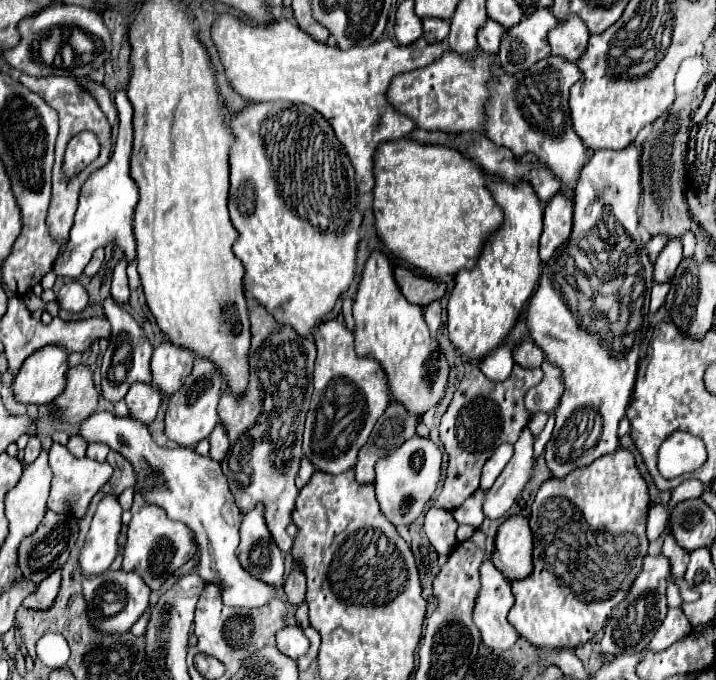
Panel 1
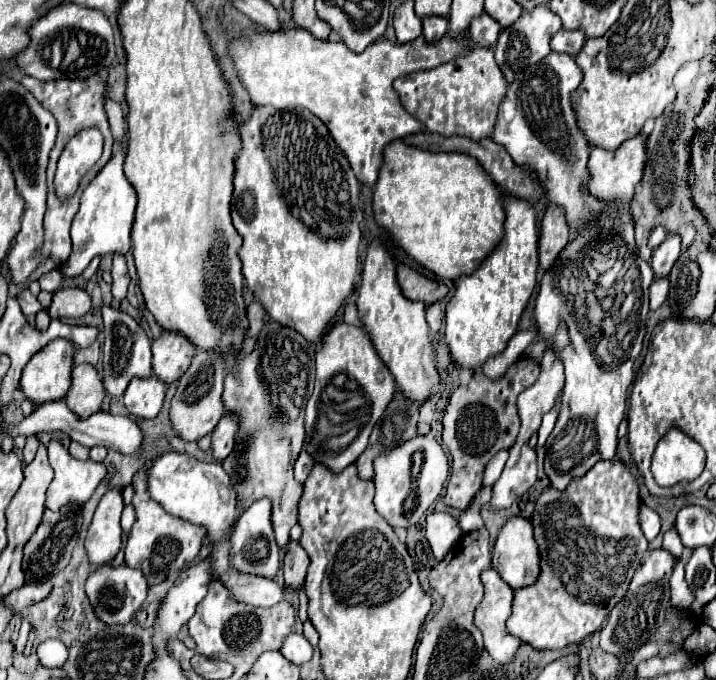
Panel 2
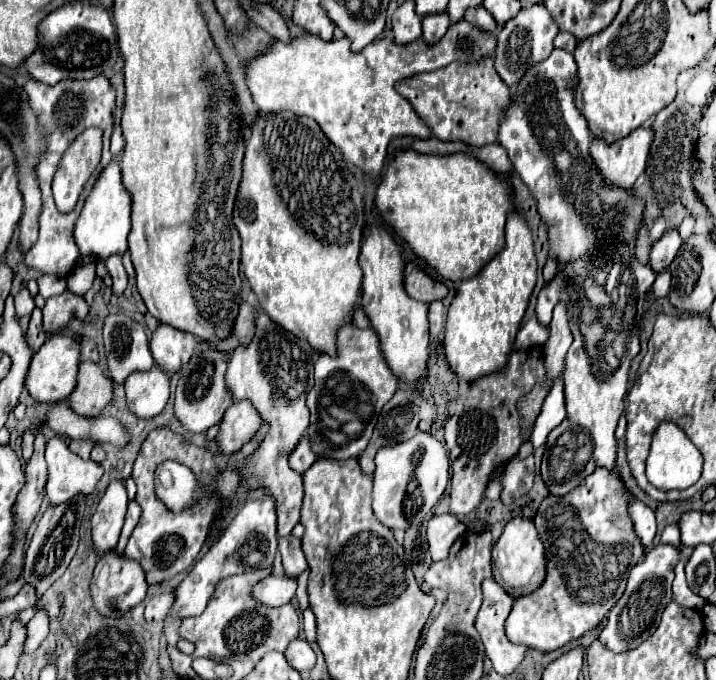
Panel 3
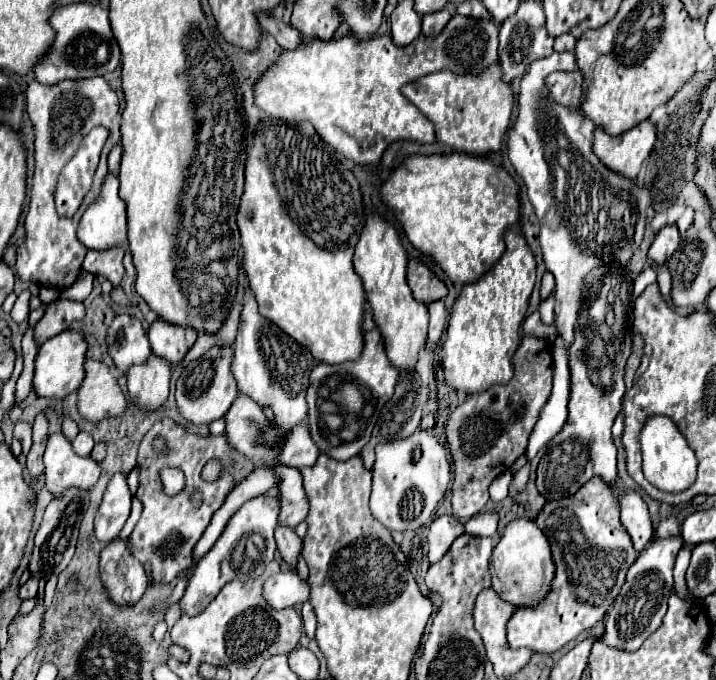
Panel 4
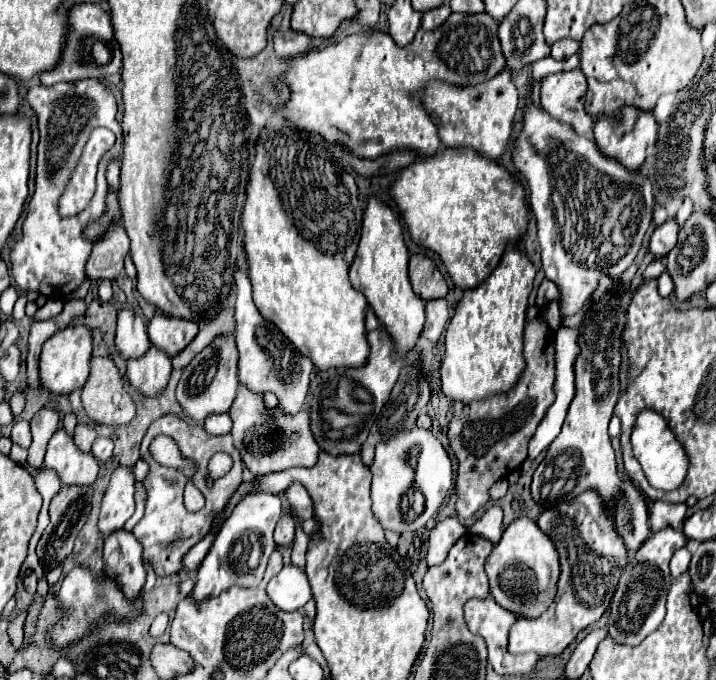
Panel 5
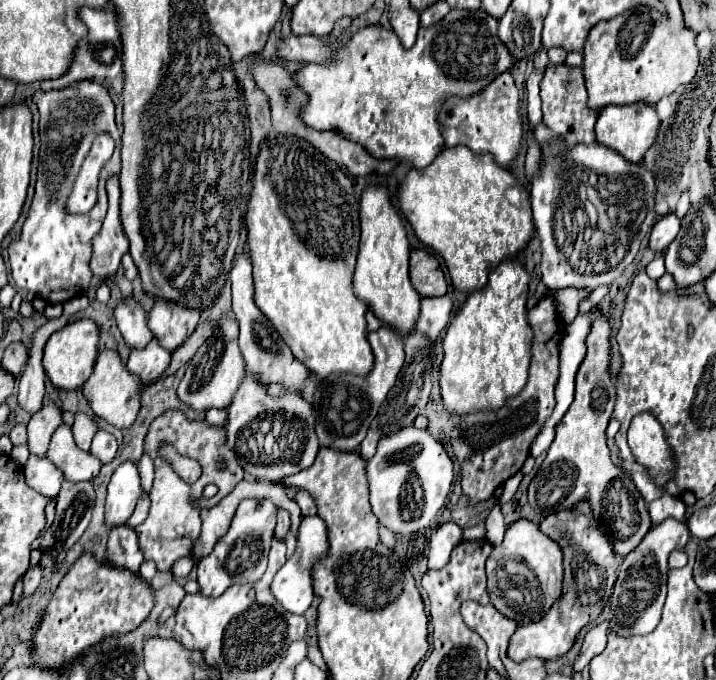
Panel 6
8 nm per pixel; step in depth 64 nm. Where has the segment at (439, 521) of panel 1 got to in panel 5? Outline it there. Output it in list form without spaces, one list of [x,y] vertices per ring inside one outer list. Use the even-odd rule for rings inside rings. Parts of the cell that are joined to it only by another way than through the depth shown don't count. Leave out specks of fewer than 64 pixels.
[[[444,518],[436,522],[436,526],[430,530],[428,538],[428,566],[436,566],[446,560],[452,544],[466,534],[466,528],[456,518]]]

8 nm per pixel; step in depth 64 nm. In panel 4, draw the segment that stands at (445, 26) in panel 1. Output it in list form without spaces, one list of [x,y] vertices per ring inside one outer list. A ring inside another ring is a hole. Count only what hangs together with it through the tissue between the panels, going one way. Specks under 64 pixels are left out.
[[[444,8],[436,14],[428,14],[428,16],[422,16],[422,34],[424,36],[438,36],[444,26],[448,24],[448,20],[452,18],[452,14]]]

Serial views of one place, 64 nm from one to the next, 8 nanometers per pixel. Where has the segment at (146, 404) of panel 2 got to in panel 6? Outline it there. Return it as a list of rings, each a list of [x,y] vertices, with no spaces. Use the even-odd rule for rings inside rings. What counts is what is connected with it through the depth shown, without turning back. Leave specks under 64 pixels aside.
[[[152,340],[148,348],[140,352],[130,352],[126,368],[128,372],[136,374],[142,384],[154,384],[166,372],[168,364],[170,364],[170,354],[164,348],[160,348],[156,340]]]

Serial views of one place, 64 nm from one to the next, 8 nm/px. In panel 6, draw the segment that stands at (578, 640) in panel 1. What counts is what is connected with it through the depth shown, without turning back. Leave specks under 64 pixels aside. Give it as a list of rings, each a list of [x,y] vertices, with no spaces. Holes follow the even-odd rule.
[[[580,500],[568,510],[552,512],[540,522],[540,530],[560,544],[564,552],[564,588],[560,600],[538,620],[518,626],[510,638],[508,656],[516,662],[536,656],[540,660],[554,660],[564,656],[578,632],[598,618],[612,596],[612,588],[618,576],[618,556],[612,546],[612,538],[602,530],[600,520],[594,518],[590,502]]]

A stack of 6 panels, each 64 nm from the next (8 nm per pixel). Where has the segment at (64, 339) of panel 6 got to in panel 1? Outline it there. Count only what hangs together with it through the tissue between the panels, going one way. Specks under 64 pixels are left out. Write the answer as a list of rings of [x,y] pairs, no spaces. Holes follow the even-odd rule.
[[[44,346],[40,350],[36,350],[34,354],[30,354],[24,360],[20,372],[16,374],[16,378],[12,382],[12,392],[14,392],[16,402],[20,402],[20,404],[36,404],[36,406],[50,404],[62,392],[66,372],[68,372],[68,364],[66,364],[64,348]]]

